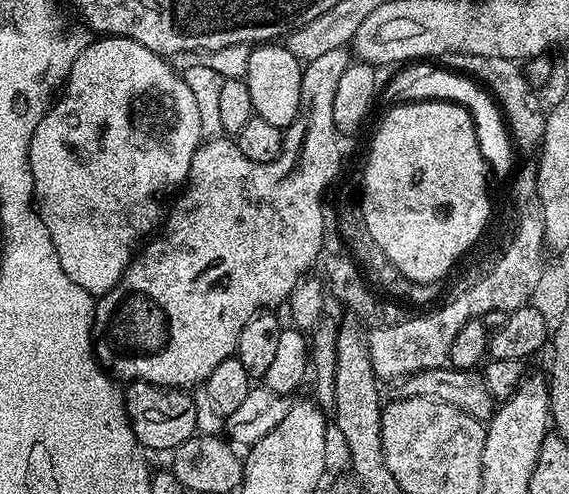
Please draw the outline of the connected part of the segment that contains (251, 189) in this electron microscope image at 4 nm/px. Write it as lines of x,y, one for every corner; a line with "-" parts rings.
349,48
328,51
325,55
319,55
316,59
305,62
300,79
302,106
298,109
298,118
284,130
282,150
276,159
272,159
272,163
252,163
252,159
245,157
237,143
222,135
203,140
202,144
198,146
198,150
192,155
190,170
186,176
187,182
181,192
173,198
173,201
175,200
174,207
171,213
169,210
168,216
165,218
164,230
166,229
166,231
160,237
155,236
149,242
149,244
151,243
150,257
135,256
123,272
121,279
107,293
97,298
94,307
94,331
92,334
94,356
97,357
98,364
107,373
126,383
147,381
153,385
163,385
166,389
186,391
191,387
201,386
208,379
208,375
212,375
212,370
217,365
224,363
224,359
237,354
240,331
244,331
244,327
251,319
274,307
270,305
278,305
281,301
282,304
289,302
290,294
309,274
306,272
317,263
318,252
322,249
322,236
326,233
326,217
322,214
322,192
337,179
338,172
342,169
342,157
338,154
340,134
332,119
332,95
336,95
336,87
340,84
340,75
344,75
344,71
348,71
351,63
352,53

